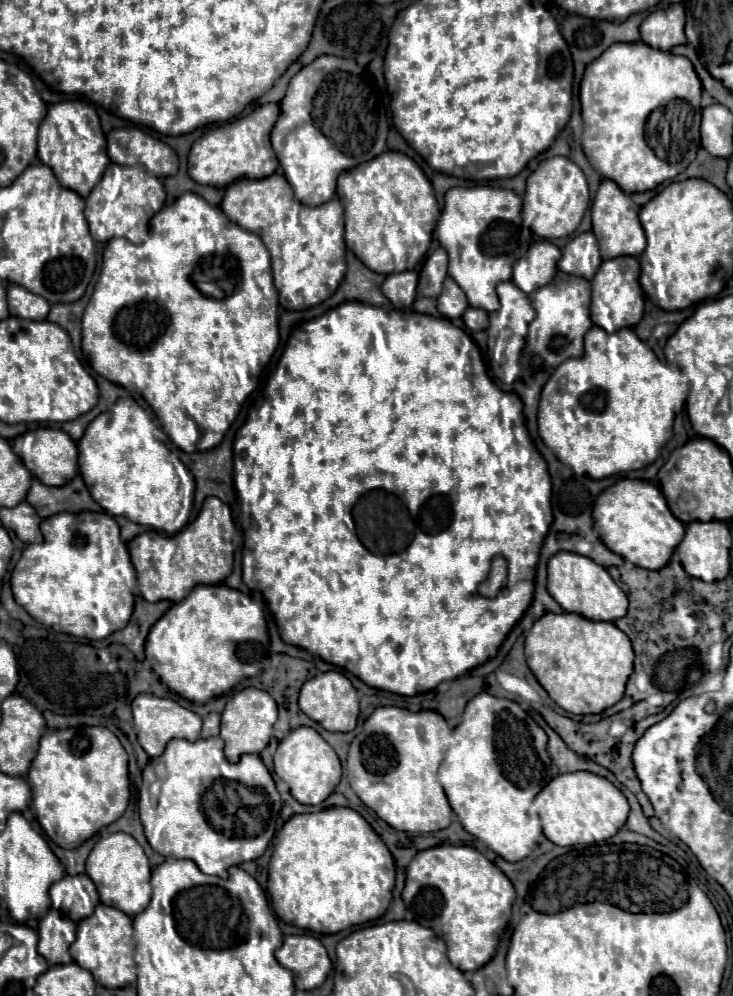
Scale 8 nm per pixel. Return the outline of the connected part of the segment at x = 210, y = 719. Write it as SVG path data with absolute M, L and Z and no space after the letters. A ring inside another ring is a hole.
M207 714L203 718L203 730L201 730L201 738L211 738L211 736L219 736L219 724L221 724L221 716L219 714Z

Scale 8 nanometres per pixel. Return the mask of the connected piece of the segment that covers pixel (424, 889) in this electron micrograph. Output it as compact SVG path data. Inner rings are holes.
M435 846L417 852L407 866L403 902L423 926L433 926L435 912L441 918L439 936L447 944L451 964L463 972L485 966L499 944L505 918L511 916L515 888L511 880L481 852L469 846Z

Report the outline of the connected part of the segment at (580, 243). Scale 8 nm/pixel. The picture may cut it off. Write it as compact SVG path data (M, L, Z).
M585 232L573 238L563 250L563 256L559 260L559 268L563 272L581 276L587 280L595 276L599 266L601 266L601 254L599 254L599 246L593 232Z

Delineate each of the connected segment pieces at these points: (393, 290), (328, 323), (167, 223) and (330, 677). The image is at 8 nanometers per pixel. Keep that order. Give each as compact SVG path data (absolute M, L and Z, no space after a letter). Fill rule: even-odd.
M401 272L387 276L381 290L395 308L409 308L417 298L417 284L419 284L417 272Z
M343 302L291 332L263 395L266 395L261 399L263 404L252 407L245 426L235 436L233 482L241 510L251 519L250 526L243 530L243 581L249 589L259 588L252 591L263 594L283 642L309 650L325 662L351 672L371 688L401 696L429 692L439 682L459 678L493 658L509 630L533 602L539 550L553 520L551 478L547 474L547 462L541 458L525 428L523 402L517 394L495 386L471 336L453 326L447 318L435 318L413 310L385 310L361 302ZM497 554L505 556L509 562L509 592L491 600L475 592L489 576L491 560Z
M185 192L173 204L165 206L163 210L159 210L151 218L151 222L149 222L149 238L143 244L137 246L137 244L131 244L125 238L109 240L109 244L107 244L107 248L103 252L101 276L99 276L99 280L95 284L95 292L93 292L93 296L91 296L91 300L89 300L87 308L85 308L85 314L81 319L81 350L83 356L85 354L89 358L89 362L93 364L93 370L97 374L111 380L113 384L119 384L119 386L127 388L129 392L141 394L147 400L147 404L155 412L162 429L175 442L175 446L179 446L183 452L189 452L189 454L191 452L205 452L205 450L215 448L223 440L225 432L229 430L229 426L237 418L237 414L241 410L241 404L257 388L259 374L263 372L263 368L267 366L267 362L271 360L271 356L273 356L273 352L275 352L275 348L279 344L277 308L279 308L279 302L277 302L277 290L273 286L271 256L269 256L269 250L265 248L263 240L257 234L239 228L217 206L211 206L199 194Z
M325 672L307 680L299 694L299 708L329 732L351 732L359 716L359 700L353 684L341 672Z

